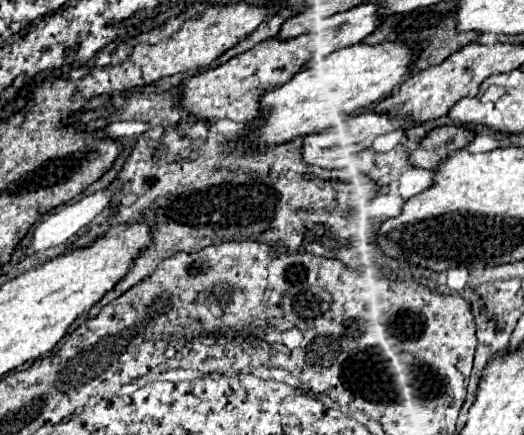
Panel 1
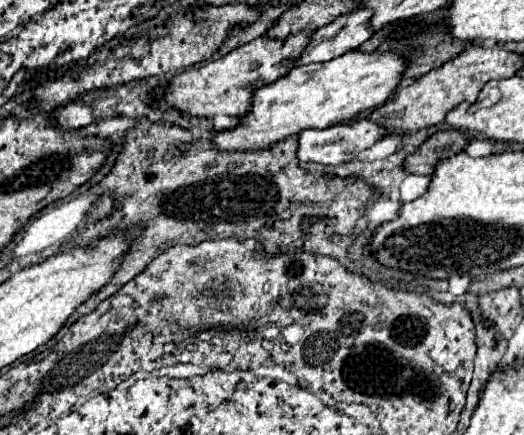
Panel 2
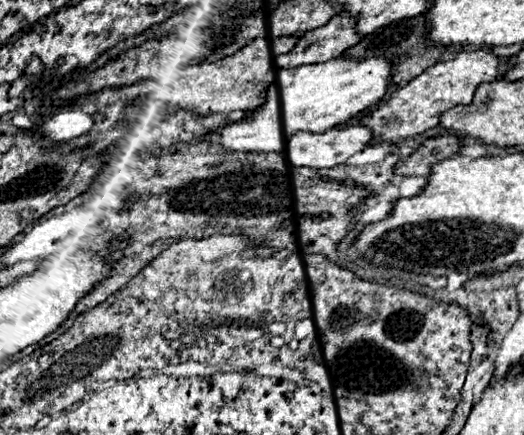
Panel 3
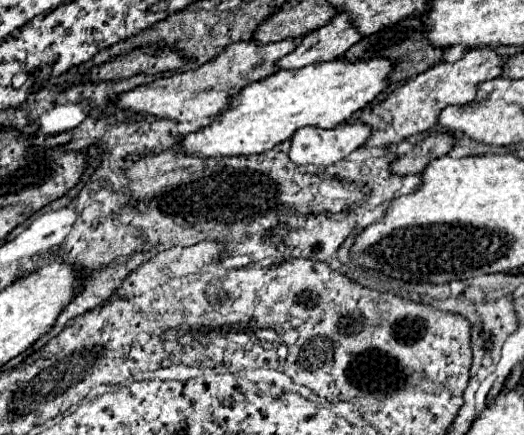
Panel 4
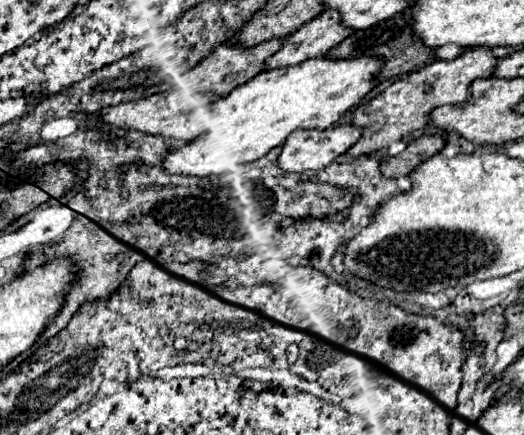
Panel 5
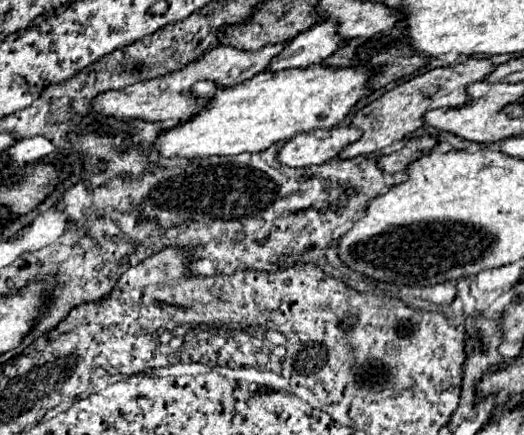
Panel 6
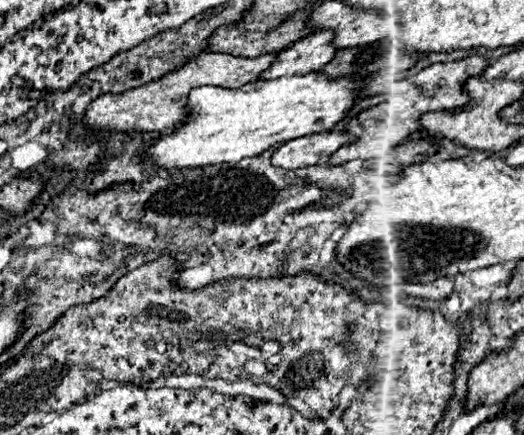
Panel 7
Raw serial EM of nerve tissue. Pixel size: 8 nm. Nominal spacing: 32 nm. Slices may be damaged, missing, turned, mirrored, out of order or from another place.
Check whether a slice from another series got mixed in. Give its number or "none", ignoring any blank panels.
none

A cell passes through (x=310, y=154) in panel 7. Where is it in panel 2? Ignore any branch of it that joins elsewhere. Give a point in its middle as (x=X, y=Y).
(x=333, y=146)

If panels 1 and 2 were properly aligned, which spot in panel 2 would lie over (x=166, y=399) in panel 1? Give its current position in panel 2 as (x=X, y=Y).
(x=165, y=394)

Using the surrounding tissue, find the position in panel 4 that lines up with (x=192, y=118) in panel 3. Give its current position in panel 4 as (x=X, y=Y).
(x=178, y=123)

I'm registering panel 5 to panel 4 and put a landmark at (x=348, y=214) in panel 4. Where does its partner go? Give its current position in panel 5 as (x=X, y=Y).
(x=345, y=219)

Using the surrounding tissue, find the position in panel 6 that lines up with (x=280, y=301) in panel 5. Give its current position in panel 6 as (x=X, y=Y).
(x=274, y=285)

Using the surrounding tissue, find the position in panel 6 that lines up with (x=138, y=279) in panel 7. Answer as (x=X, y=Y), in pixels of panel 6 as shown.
(x=140, y=274)

